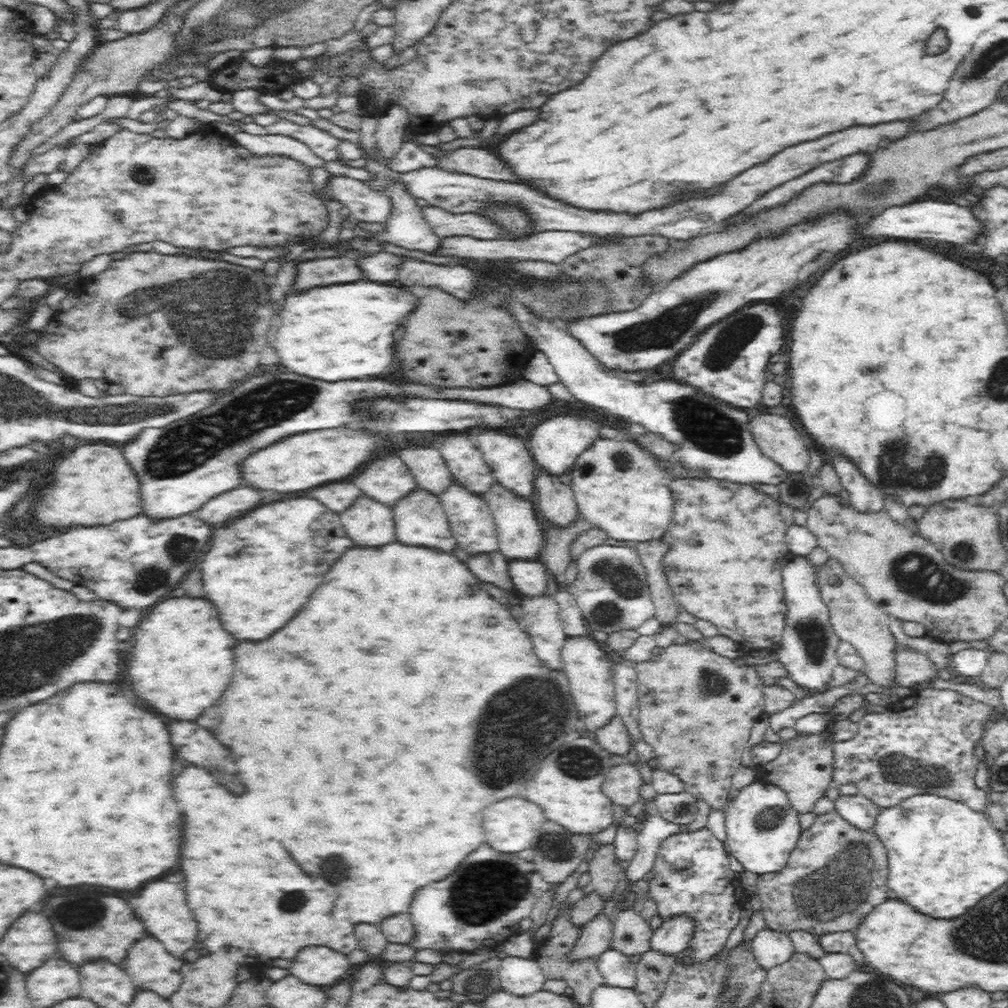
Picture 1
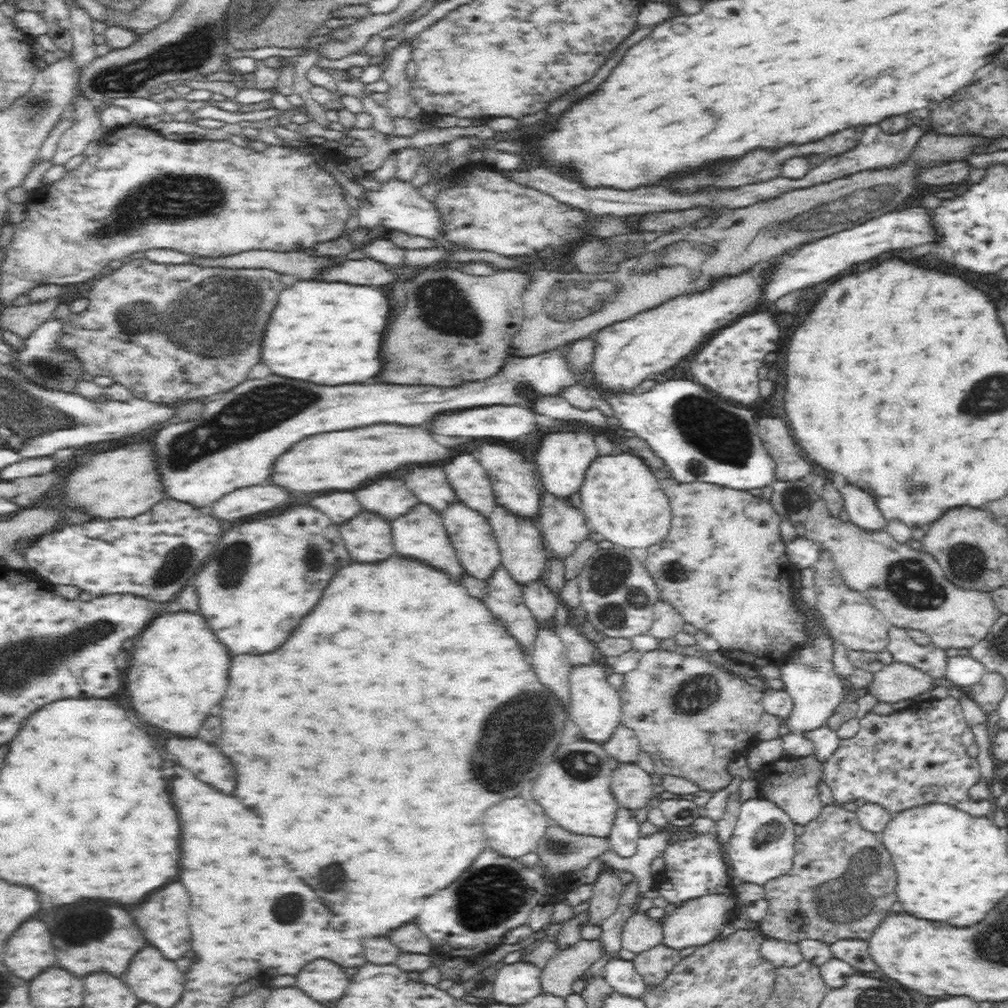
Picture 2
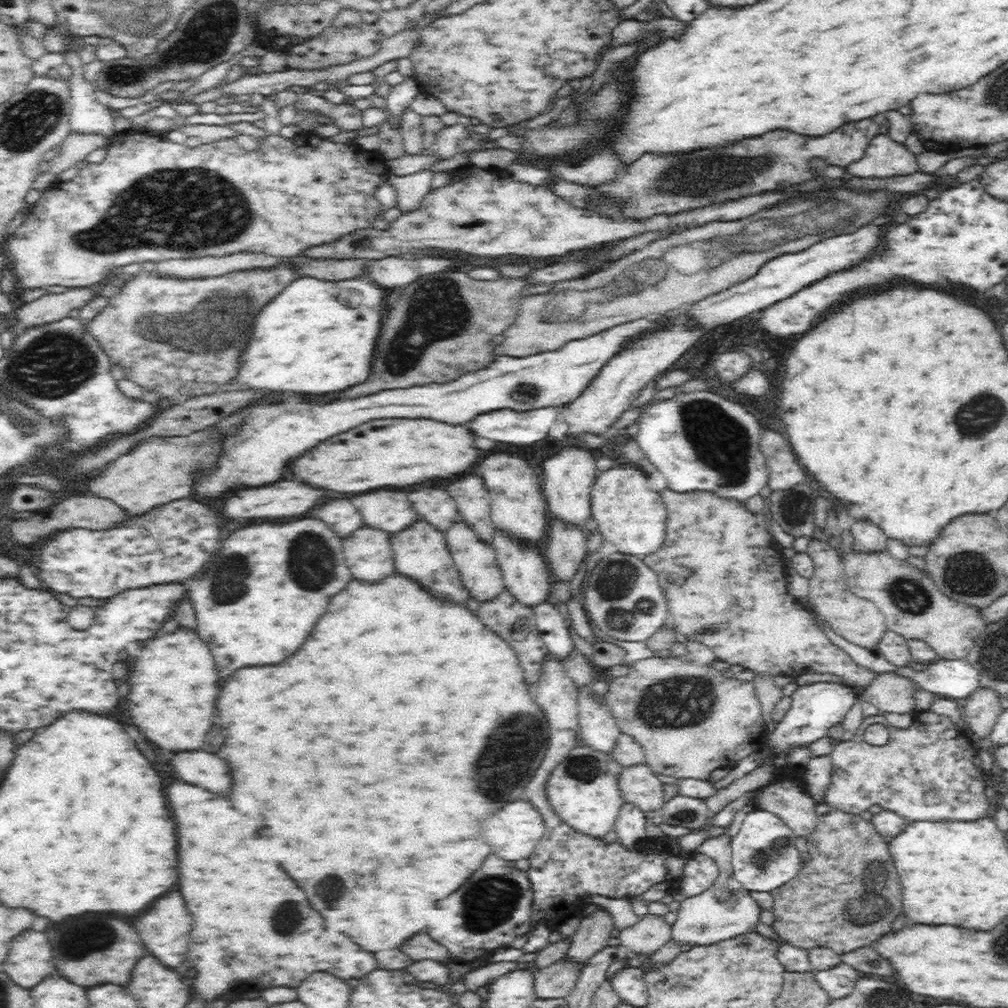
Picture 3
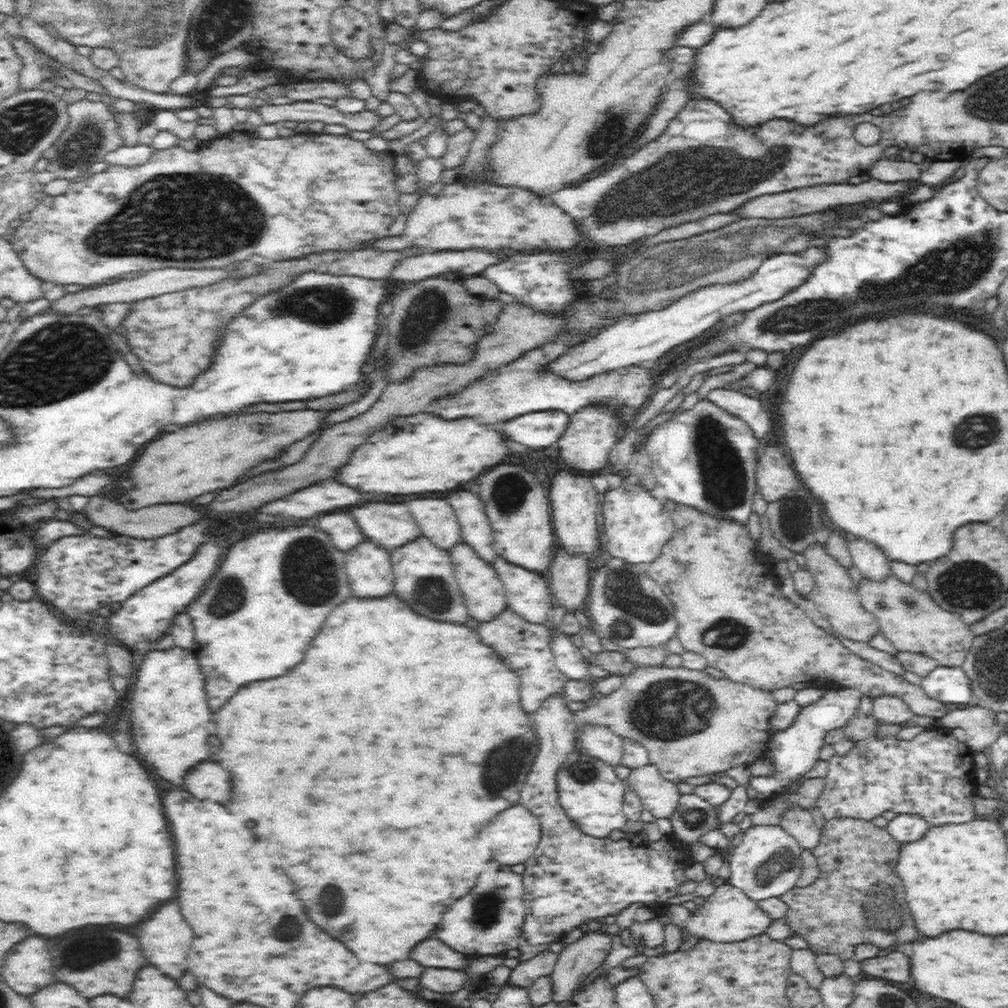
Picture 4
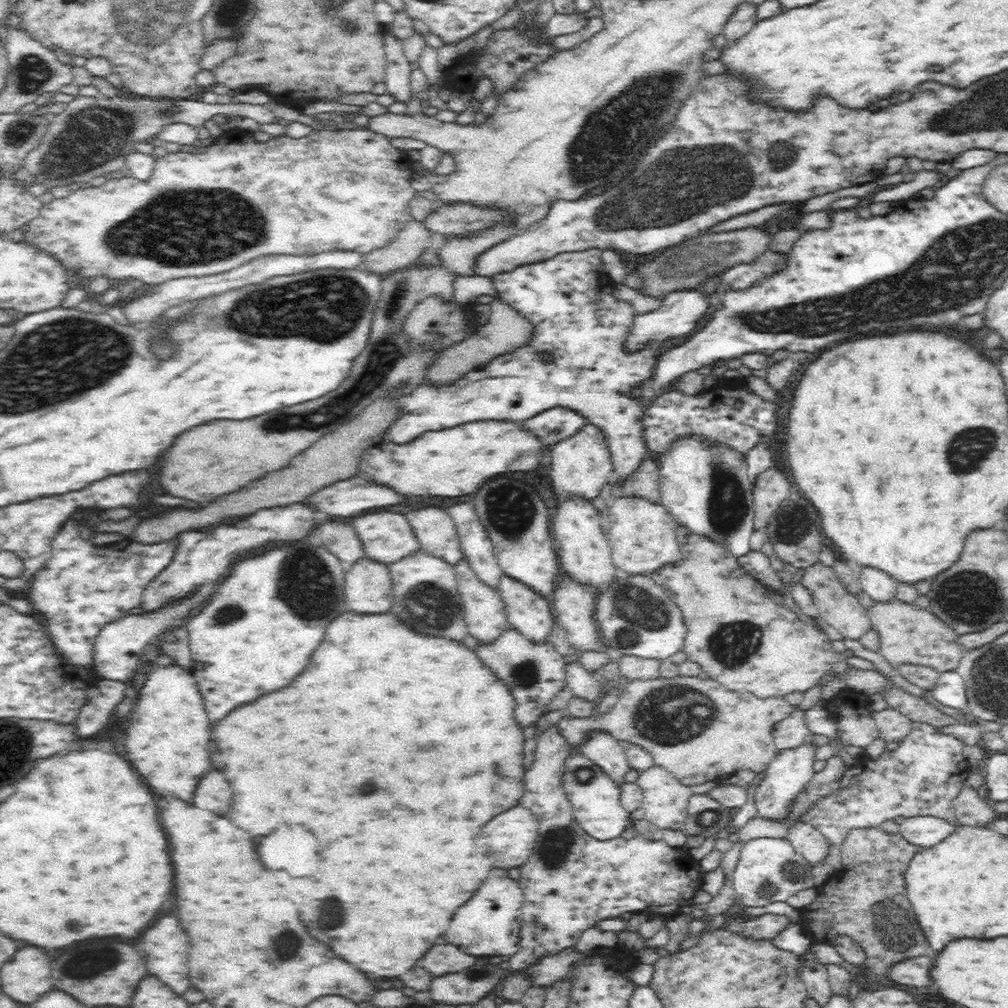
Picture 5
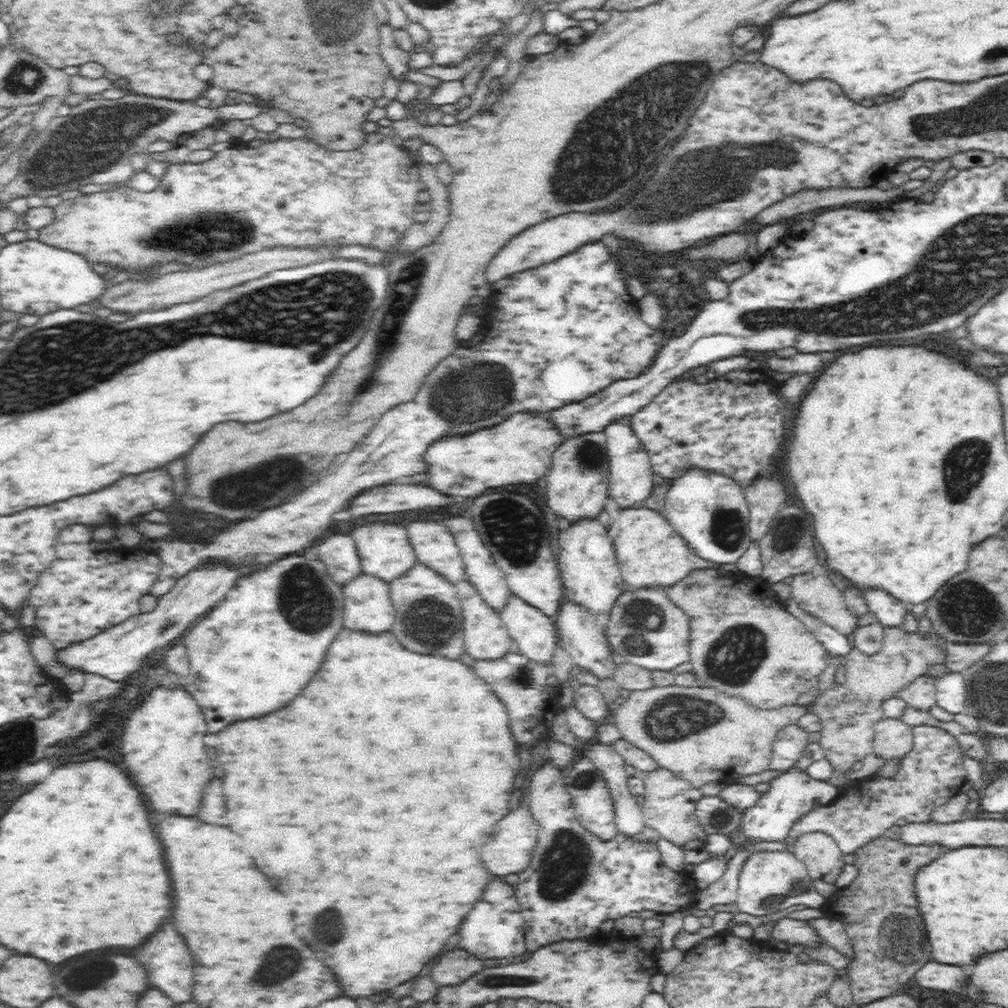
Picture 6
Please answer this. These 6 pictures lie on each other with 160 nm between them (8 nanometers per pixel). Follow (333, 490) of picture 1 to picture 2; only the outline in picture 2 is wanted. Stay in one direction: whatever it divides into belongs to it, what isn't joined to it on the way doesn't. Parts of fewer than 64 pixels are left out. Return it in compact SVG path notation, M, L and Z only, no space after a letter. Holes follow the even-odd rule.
M332 492L310 500L310 506L314 506L320 512L326 512L330 520L338 526L346 524L356 514L364 511L360 510L361 506L358 504L359 502L356 502L356 498L350 492Z

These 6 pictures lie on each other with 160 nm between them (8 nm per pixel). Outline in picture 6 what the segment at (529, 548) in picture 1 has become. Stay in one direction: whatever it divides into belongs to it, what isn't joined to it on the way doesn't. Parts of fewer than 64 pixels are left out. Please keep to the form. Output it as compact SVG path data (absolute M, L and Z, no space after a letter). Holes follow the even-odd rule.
M512 594L508 596L508 604L506 604L506 608L504 608L500 617L509 637L514 642L516 653L525 656L537 665L552 665L552 656L556 652L556 646L559 646L559 634L552 618L542 614L538 609L526 605L524 601Z

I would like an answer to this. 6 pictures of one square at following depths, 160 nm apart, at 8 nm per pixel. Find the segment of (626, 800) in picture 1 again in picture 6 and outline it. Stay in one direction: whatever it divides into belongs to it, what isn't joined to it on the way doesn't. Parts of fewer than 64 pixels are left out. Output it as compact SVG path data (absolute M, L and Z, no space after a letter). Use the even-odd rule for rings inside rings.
M658 768L652 772L642 775L645 784L644 794L639 798L639 803L643 812L644 822L652 827L652 830L658 832L661 839L674 843L674 846L682 850L705 850L704 839L706 834L704 827L700 825L700 821L695 819L696 802L702 798L700 789L691 785L688 781L678 778L672 771L665 768Z

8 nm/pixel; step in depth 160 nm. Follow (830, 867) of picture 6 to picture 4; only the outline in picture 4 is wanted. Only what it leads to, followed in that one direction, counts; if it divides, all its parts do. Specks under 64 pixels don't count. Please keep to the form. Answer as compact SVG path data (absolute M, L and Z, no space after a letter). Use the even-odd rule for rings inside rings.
M792 808L782 818L781 827L798 841L804 850L813 851L821 838L821 829L816 827L812 814L808 810Z

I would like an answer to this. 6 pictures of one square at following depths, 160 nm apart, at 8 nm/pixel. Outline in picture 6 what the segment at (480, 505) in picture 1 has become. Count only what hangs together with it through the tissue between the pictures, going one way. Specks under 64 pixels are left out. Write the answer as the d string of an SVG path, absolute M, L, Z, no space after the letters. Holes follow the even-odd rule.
M464 579L456 584L457 599L461 606L461 636L465 650L465 660L474 661L499 661L506 654L515 652L514 642L509 637L500 613L494 612L476 589Z

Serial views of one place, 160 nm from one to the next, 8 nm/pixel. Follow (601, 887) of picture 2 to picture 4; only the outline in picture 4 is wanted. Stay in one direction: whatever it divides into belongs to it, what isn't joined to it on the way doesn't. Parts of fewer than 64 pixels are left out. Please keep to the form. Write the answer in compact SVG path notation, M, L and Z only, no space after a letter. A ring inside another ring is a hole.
M599 930L584 933L580 940L568 944L559 954L550 974L551 1002L568 1002L584 982L584 978L605 961L608 953L615 947L616 940Z

